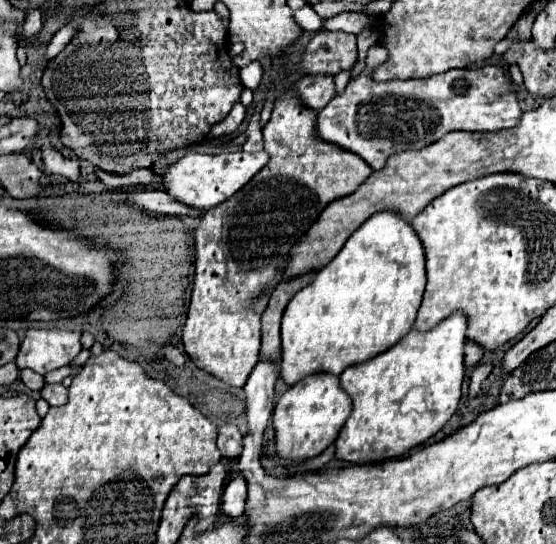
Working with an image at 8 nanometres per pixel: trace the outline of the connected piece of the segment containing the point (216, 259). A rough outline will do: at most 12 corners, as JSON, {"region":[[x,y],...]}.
{"region":[[281,93],[269,163],[193,231],[183,345],[243,387],[279,265],[373,173]]}

